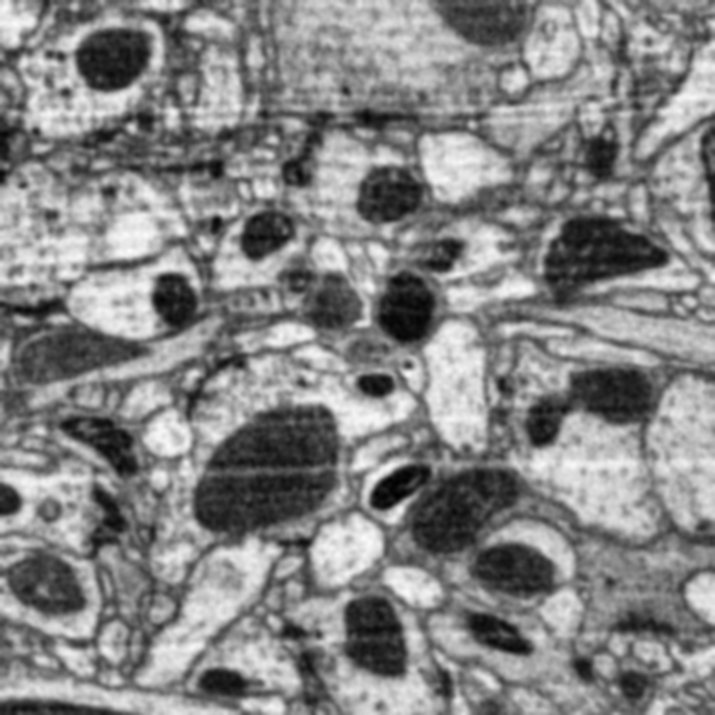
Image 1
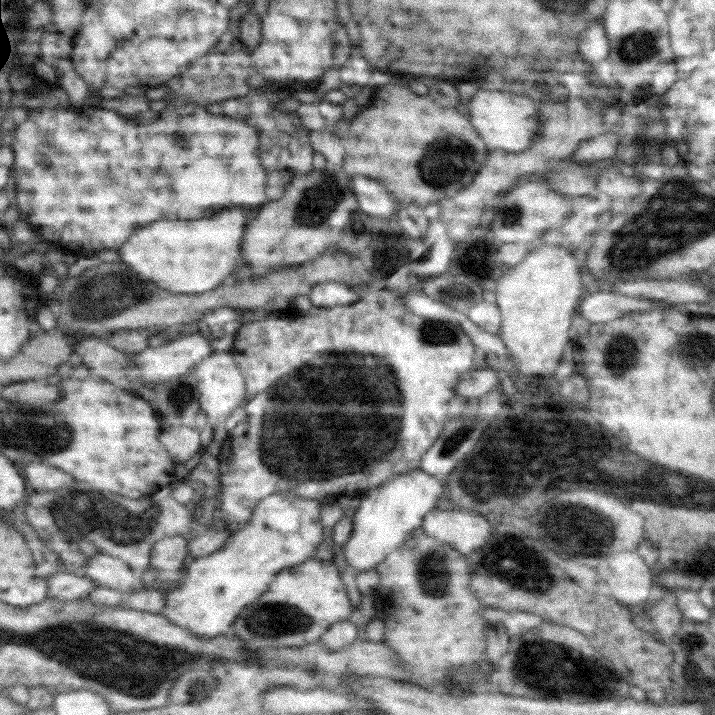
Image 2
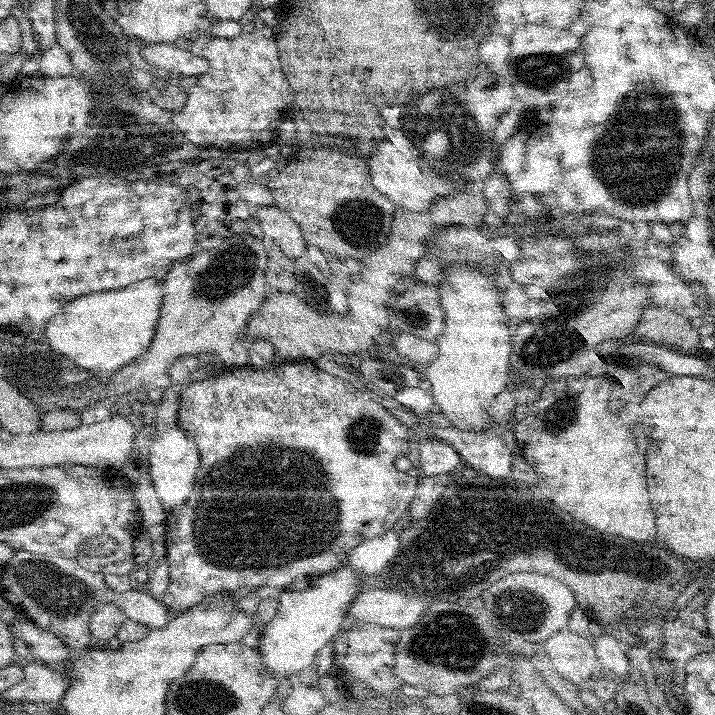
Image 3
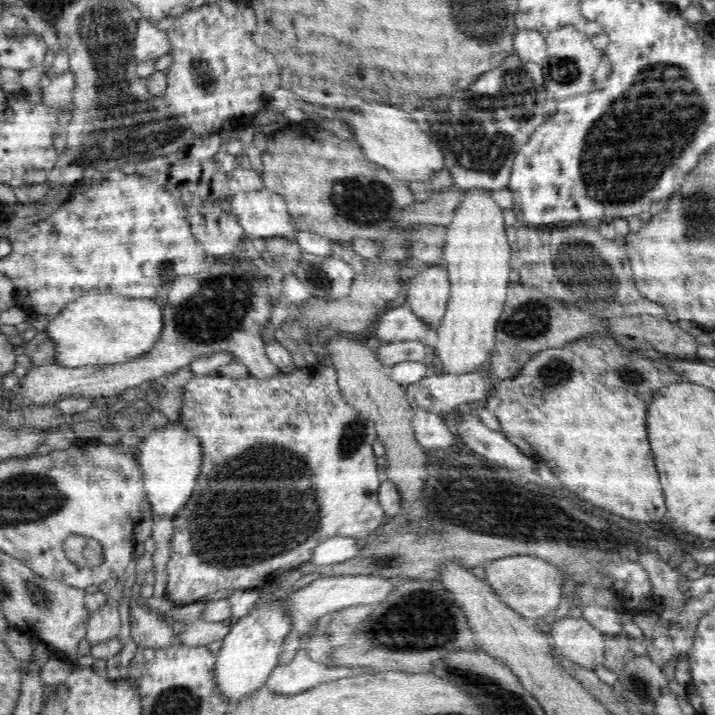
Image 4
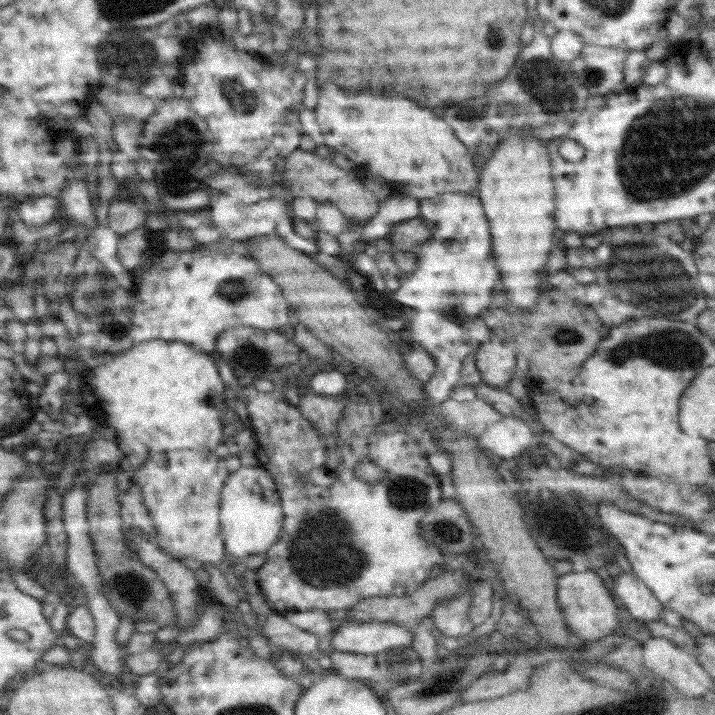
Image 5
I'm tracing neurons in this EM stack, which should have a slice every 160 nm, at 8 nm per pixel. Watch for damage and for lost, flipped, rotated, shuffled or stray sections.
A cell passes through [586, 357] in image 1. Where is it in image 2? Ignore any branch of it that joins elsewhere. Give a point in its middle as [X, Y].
[598, 308]

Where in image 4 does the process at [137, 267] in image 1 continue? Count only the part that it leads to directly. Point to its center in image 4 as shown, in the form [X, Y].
[96, 329]

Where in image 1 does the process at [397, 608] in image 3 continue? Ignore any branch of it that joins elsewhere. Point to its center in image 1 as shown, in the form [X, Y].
[417, 588]

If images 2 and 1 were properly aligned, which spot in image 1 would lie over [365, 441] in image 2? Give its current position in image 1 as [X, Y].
[296, 505]

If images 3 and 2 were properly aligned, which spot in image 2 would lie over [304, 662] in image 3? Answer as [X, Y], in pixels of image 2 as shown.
[366, 584]

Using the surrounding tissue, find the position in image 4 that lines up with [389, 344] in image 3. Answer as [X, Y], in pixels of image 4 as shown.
[398, 316]

